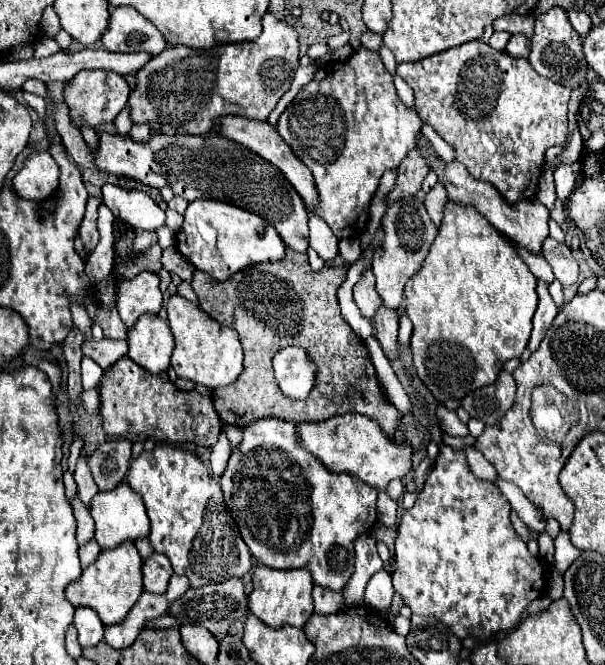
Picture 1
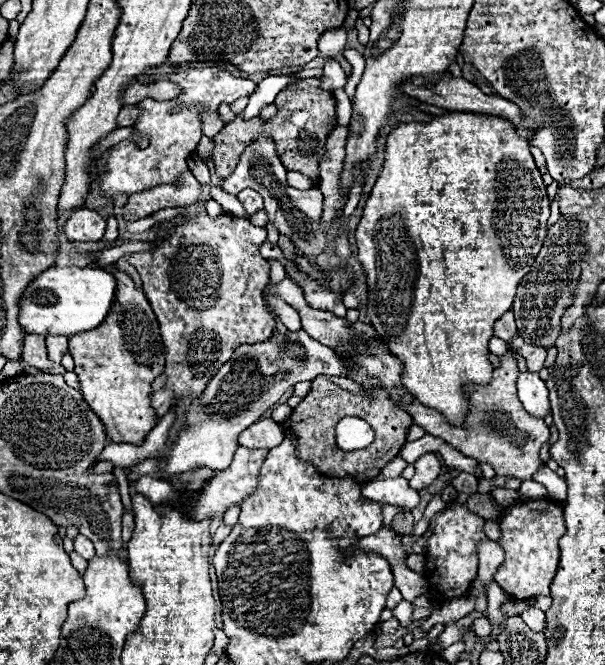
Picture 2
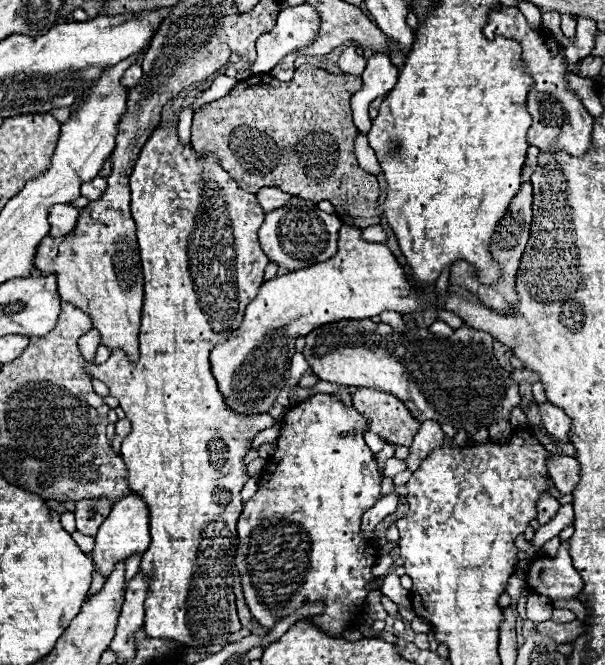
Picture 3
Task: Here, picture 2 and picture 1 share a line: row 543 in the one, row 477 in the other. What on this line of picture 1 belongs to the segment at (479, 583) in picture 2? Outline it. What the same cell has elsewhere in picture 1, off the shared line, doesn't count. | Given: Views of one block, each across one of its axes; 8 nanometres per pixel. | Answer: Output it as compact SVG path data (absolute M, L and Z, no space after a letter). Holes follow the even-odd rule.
M466 446L466 448L464 448L464 456L466 456L468 466L472 466L474 476L478 476L478 478L482 478L482 480L490 480L490 482L498 478L494 466L492 466L474 446Z

